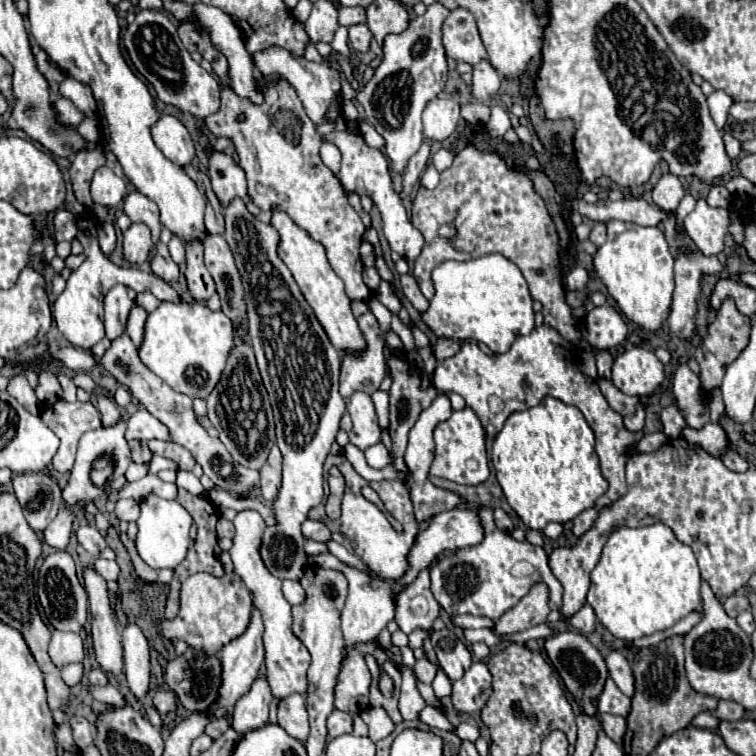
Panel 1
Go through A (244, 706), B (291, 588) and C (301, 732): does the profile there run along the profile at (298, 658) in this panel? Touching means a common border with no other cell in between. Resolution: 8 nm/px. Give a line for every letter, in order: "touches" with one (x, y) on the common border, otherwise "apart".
A: touches (269, 685)
B: touches (283, 594)
C: touches (292, 694)

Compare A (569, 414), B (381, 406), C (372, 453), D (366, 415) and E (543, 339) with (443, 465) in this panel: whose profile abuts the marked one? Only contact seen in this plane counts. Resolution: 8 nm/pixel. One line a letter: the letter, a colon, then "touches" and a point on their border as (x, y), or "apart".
A: touches (490, 466)
B: apart
C: apart
D: apart
E: touches (479, 419)

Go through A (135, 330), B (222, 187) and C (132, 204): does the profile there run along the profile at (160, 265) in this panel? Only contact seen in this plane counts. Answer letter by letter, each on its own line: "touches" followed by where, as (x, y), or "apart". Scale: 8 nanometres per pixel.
A: apart
B: apart
C: touches (155, 250)

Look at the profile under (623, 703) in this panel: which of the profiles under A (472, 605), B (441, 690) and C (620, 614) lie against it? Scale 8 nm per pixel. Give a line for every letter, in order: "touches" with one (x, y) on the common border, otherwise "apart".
A: apart
B: apart
C: apart

